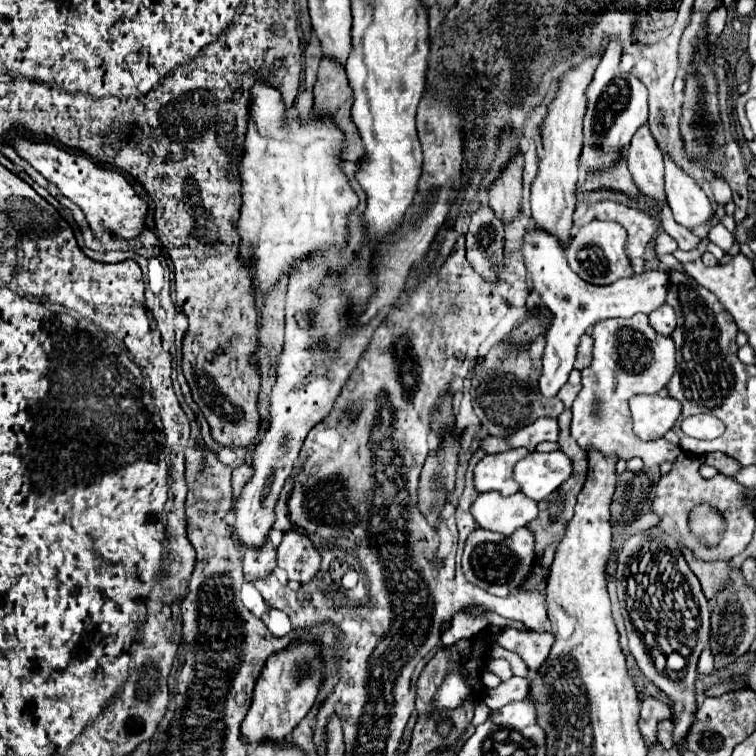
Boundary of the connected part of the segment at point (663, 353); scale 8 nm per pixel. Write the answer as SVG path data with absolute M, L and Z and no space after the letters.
M637 313L629 319L605 319L599 321L593 327L593 361L587 369L581 371L583 375L583 389L573 401L573 421L571 421L571 437L577 441L577 445L585 451L599 451L605 457L615 455L617 459L631 459L631 457L641 457L645 467L661 465L663 461L675 461L677 455L681 453L679 445L671 445L667 439L657 439L657 441L643 441L633 433L633 421L629 419L629 397L639 395L639 393L659 393L667 387L669 379L675 373L675 343L671 337L657 333L649 325L649 317L645 313Z

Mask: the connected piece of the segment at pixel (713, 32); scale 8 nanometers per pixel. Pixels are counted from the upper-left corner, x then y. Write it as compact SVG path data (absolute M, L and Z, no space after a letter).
M717 9L715 13L711 13L711 17L709 17L709 37L707 37L711 47L715 45L715 41L717 41L717 37L719 37L719 33L723 31L723 27L725 27L725 19L727 19L725 9Z

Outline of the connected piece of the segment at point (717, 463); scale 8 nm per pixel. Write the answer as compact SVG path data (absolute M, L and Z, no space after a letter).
M719 451L707 453L707 455L699 457L699 459L701 459L701 463L713 465L719 473L723 473L723 475L727 475L727 477L735 477L735 475L739 473L739 469L741 469L741 465L739 465L737 461L733 461L731 457L723 455L723 453L719 453Z

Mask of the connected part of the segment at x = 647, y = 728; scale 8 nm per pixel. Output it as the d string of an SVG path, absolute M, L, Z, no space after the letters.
M647 697L641 701L641 721L639 721L639 729L641 735L647 743L647 747L653 747L657 742L657 725L661 721L671 721L673 713L671 707L667 703L661 703L653 697Z

